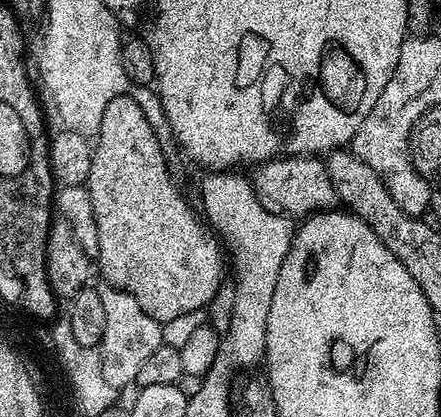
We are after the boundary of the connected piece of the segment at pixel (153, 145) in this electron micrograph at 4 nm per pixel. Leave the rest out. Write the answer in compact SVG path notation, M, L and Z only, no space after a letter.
M127 94L109 100L93 142L86 184L89 200L93 200L93 218L97 220L97 270L103 273L102 281L106 285L129 292L129 296L133 296L133 300L161 324L175 322L209 305L223 282L224 247L215 231L197 213L196 207L194 210L175 186L178 186L177 179L169 172L161 144L153 128L149 128L141 104Z

